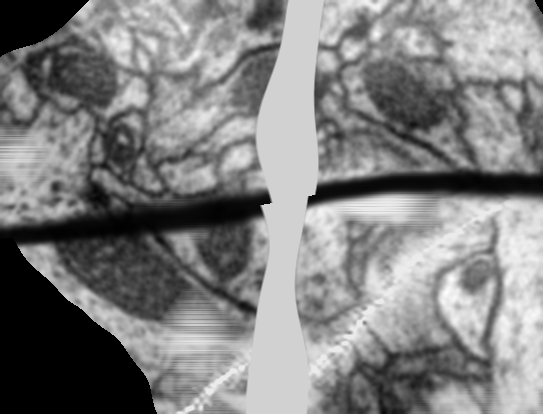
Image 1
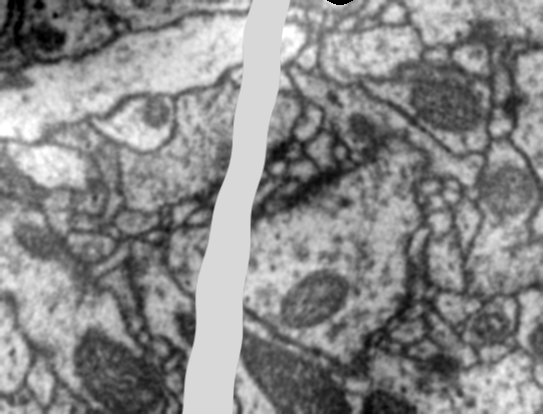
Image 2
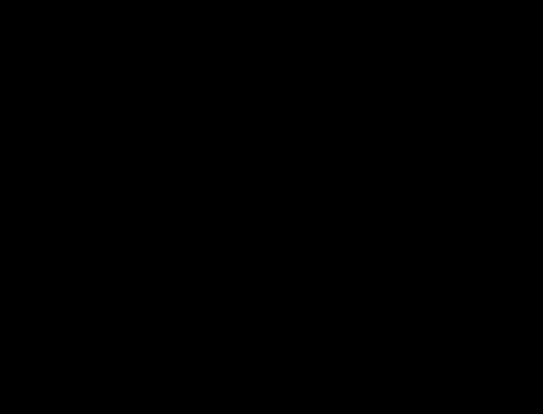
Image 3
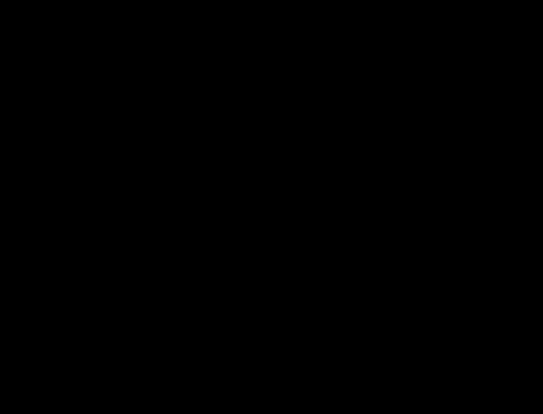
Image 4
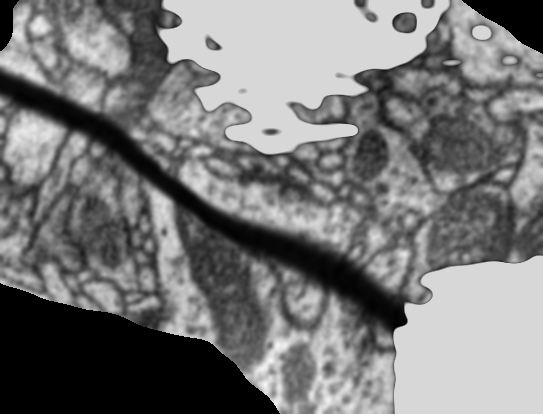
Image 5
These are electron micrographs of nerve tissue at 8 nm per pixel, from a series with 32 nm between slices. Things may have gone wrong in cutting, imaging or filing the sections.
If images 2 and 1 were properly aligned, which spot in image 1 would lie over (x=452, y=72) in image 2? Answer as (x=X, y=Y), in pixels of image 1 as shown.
(x=422, y=69)

